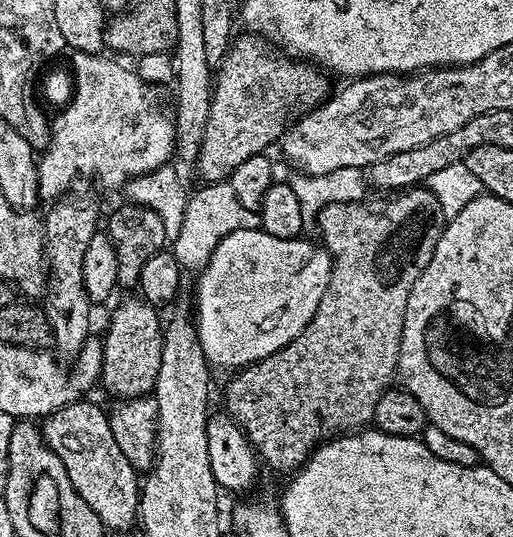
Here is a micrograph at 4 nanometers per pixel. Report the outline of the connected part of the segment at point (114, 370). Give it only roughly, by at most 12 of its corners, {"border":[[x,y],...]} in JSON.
{"border":[[124,301],[103,334],[100,381],[146,397],[162,367],[162,317]]}

